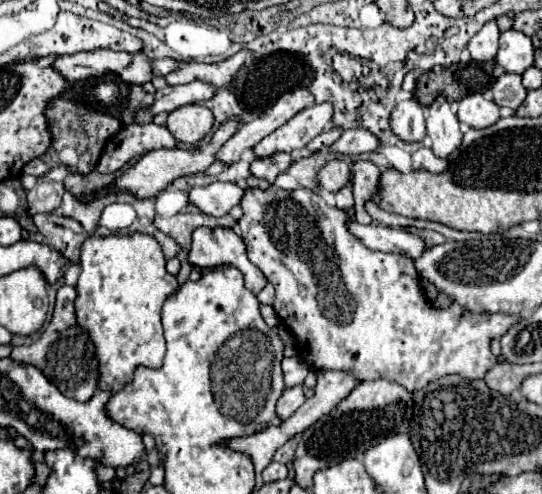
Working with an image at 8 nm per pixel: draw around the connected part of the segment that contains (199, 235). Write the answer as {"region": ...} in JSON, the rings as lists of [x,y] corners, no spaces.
{"region":[[[196,228],[188,262],[198,268],[234,266],[242,272],[246,288],[252,294],[258,294],[266,286],[266,276],[248,260],[242,238],[230,228]]]}

